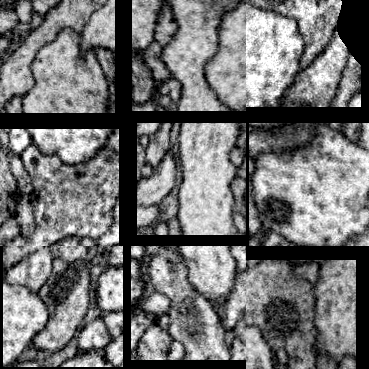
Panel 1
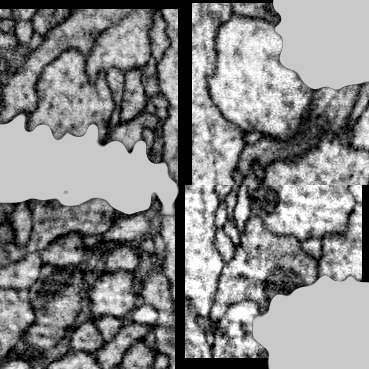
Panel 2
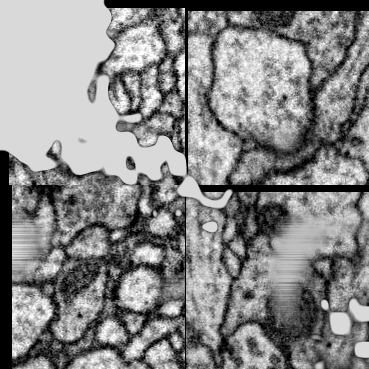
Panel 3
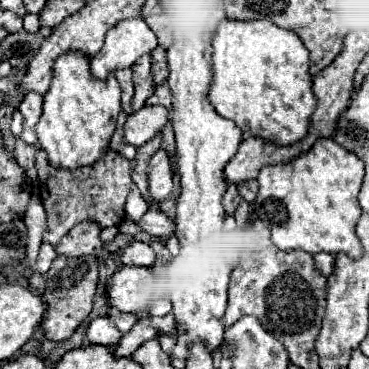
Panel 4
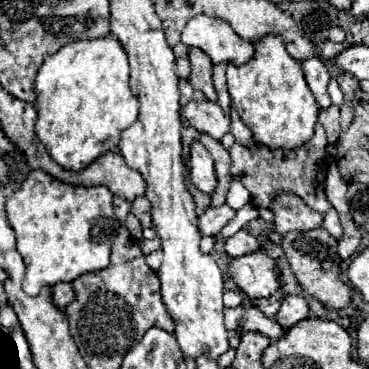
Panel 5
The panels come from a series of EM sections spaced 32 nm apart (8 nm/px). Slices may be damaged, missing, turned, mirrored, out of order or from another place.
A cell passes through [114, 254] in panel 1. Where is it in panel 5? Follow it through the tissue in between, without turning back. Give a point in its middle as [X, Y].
[240, 243]

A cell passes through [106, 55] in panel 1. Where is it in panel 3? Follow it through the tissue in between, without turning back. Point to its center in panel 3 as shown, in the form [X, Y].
[133, 81]

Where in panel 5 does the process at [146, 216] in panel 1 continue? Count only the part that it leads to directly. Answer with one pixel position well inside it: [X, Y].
[209, 224]

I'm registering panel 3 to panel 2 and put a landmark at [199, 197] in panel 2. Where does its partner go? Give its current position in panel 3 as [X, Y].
[207, 215]

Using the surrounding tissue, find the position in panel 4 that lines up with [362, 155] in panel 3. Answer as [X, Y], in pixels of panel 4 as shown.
[359, 145]

